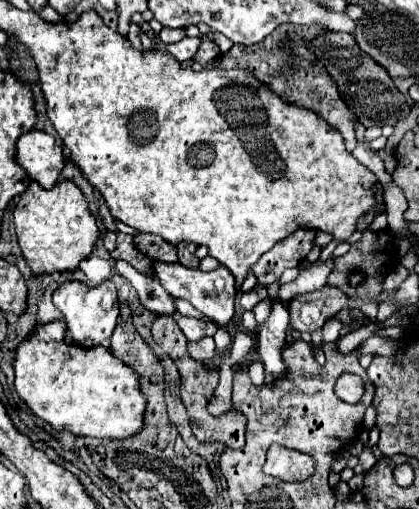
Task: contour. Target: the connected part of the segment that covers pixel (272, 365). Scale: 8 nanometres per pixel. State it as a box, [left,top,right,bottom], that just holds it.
[257,282,289,384]

